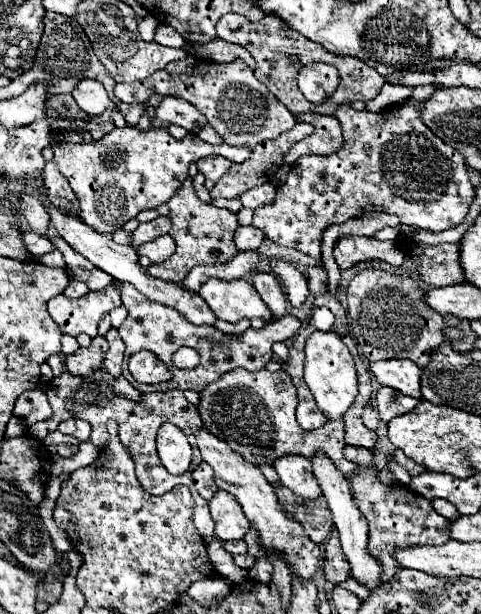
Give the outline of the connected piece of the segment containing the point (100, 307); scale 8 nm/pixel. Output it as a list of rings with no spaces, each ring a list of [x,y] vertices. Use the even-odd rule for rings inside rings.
[[[107,286],[107,290],[103,292],[89,292],[87,296],[77,300],[69,300],[67,296],[59,294],[49,300],[49,314],[57,322],[61,332],[69,336],[85,332],[95,338],[101,316],[117,306],[121,306],[119,290],[115,290],[115,286]]]

